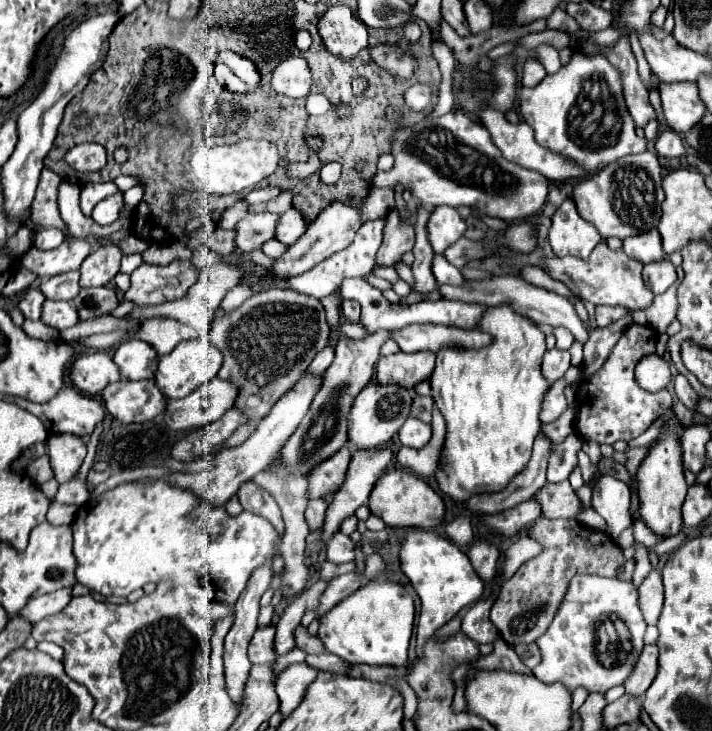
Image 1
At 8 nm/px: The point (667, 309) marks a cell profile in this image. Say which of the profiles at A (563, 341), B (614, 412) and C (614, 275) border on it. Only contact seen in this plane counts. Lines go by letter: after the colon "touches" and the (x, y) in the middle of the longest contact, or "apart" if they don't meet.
A: apart
B: touches (648, 326)
C: touches (646, 307)

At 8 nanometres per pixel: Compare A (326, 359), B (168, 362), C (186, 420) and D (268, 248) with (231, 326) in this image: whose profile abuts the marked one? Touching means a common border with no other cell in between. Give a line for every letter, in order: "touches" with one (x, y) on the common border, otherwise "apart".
A: touches (315, 356)
B: touches (221, 353)
C: touches (233, 383)
D: apart

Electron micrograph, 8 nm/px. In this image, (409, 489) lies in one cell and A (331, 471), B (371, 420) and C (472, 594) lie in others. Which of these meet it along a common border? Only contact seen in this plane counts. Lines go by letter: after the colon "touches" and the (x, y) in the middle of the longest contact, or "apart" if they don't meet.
A: apart
B: apart
C: touches (420, 528)

